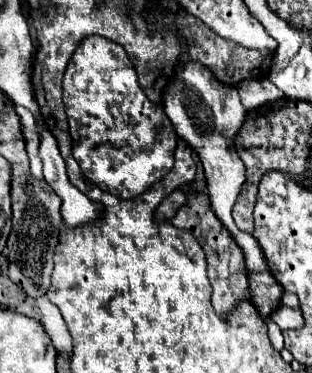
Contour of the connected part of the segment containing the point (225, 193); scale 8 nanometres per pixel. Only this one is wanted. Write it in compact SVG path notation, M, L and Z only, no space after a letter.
M179 62L175 74L183 82L183 86L167 86L167 90L163 94L163 110L169 116L169 120L173 122L177 136L181 140L185 140L197 152L197 156L203 164L203 170L205 170L211 208L215 210L215 214L223 222L223 226L227 226L227 230L231 232L235 242L243 248L247 270L249 272L267 270L267 262L263 258L263 252L261 252L257 240L251 234L239 230L231 216L231 208L241 192L243 182L245 182L245 166L243 166L239 154L235 152L235 144L233 144L235 134L239 132L239 128L245 122L245 108L239 100L239 94L235 88L219 82L211 74L211 70L207 70L199 62Z

